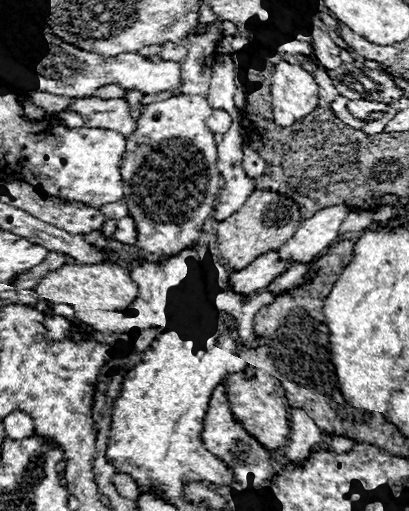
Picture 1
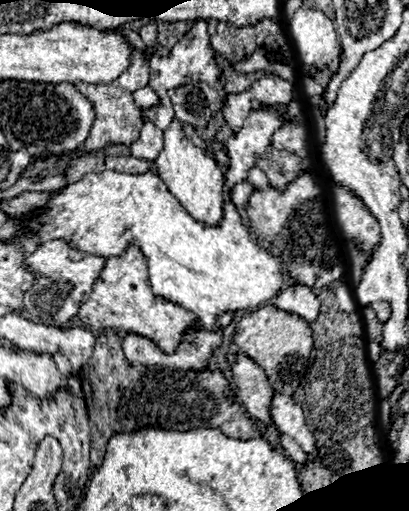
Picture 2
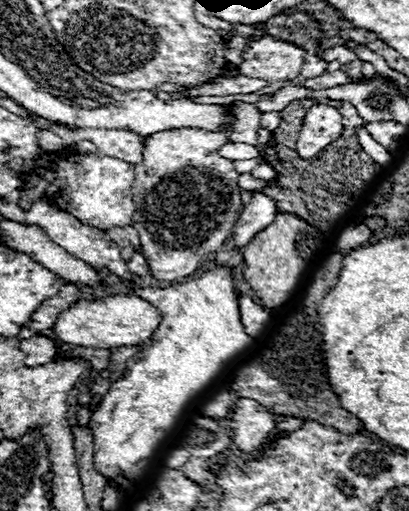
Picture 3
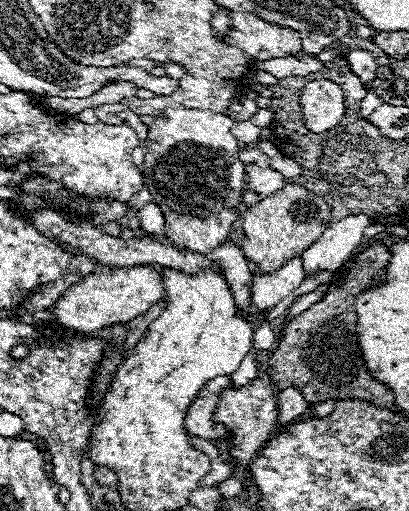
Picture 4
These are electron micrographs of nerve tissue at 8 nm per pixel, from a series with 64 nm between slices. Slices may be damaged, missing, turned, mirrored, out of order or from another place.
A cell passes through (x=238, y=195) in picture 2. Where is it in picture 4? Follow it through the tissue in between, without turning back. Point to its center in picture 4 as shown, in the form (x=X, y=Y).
(x=152, y=219)

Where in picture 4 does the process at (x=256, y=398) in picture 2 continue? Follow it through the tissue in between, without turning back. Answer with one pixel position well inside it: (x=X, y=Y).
(x=266, y=293)

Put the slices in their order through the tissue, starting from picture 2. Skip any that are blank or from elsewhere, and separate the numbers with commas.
2, 3, 1, 4

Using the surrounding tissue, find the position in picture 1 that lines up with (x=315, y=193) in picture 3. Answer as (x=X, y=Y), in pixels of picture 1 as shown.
(x=289, y=164)

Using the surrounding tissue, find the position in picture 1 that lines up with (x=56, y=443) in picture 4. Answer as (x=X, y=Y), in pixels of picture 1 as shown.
(x=66, y=448)

